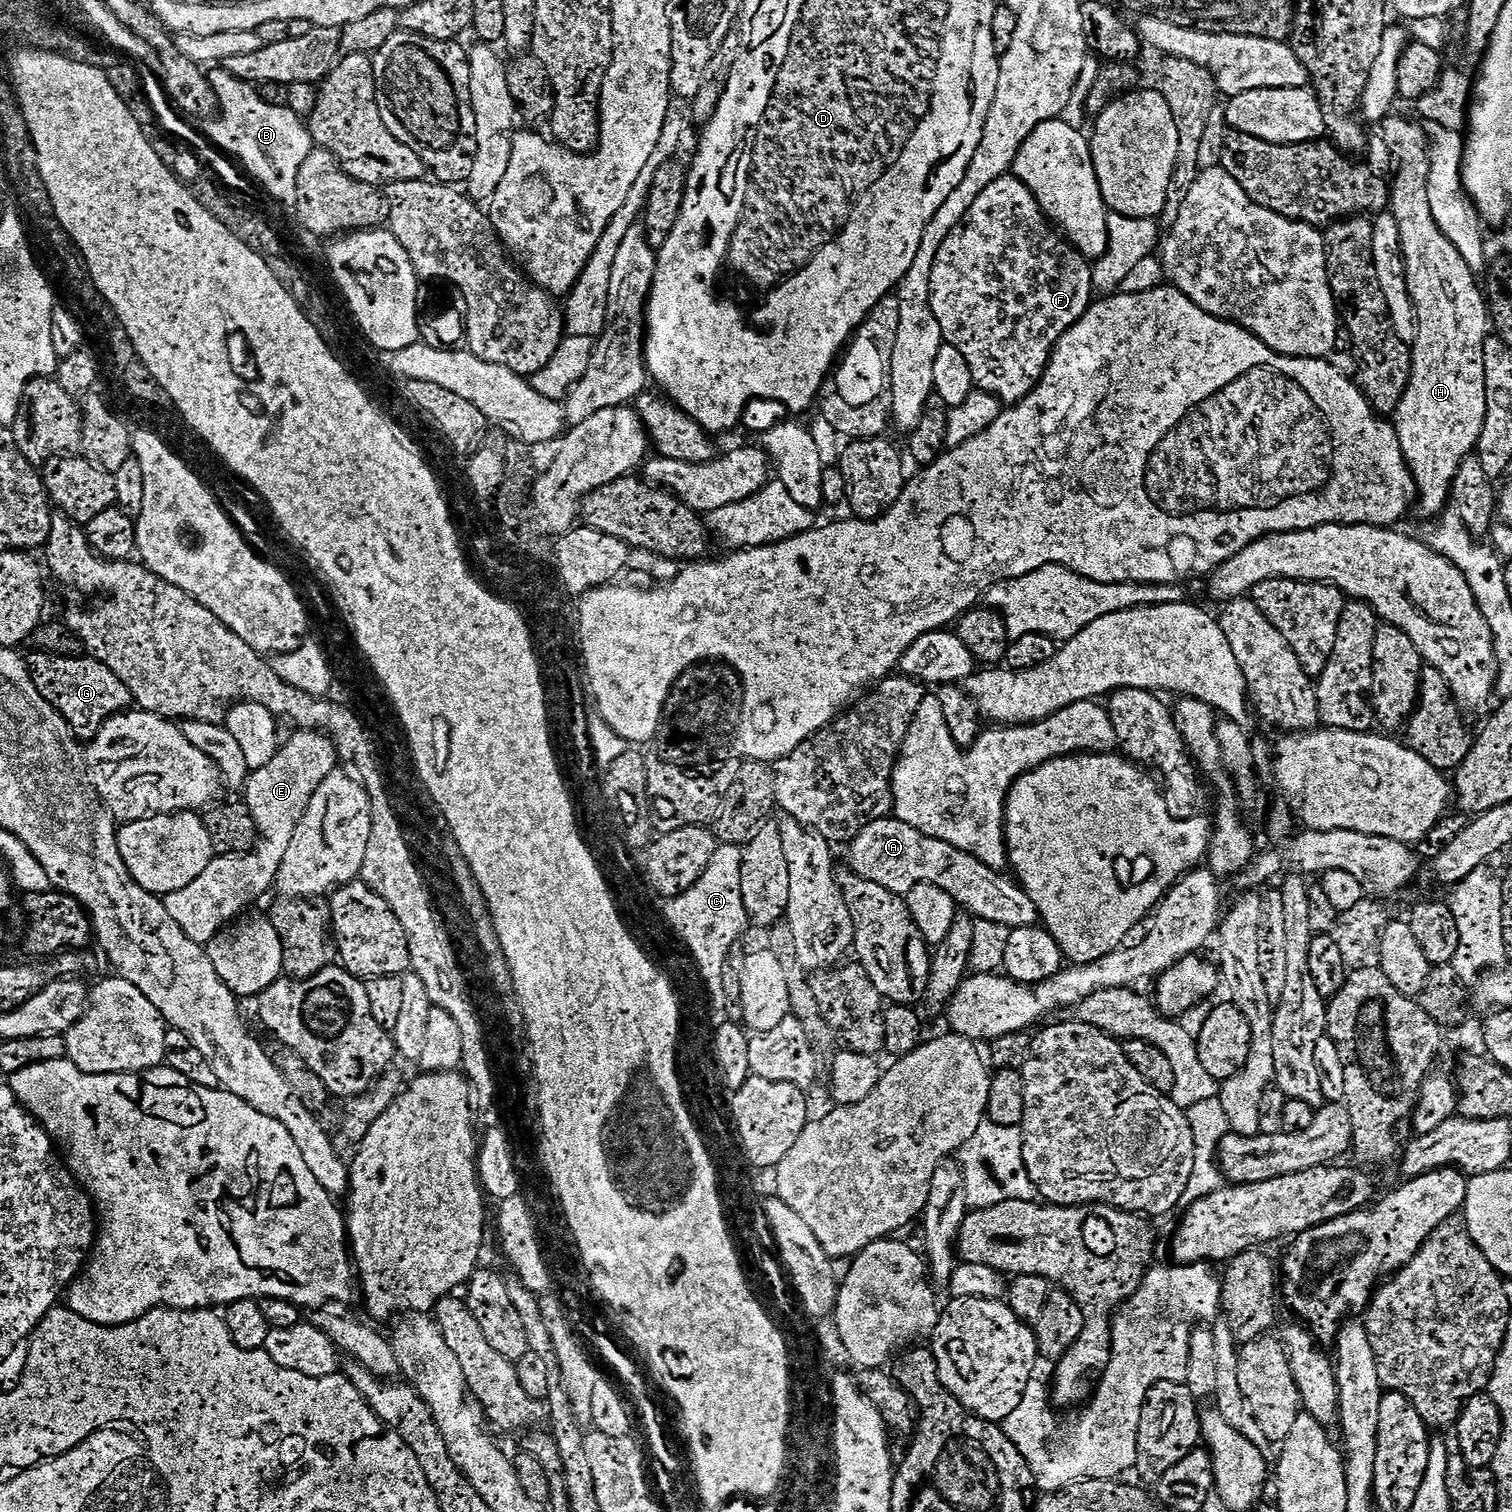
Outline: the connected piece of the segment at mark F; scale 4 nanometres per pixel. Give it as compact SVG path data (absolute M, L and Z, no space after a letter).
M1012 174L1002 175L982 189L962 223L949 231L939 245L940 249L934 258L934 266L930 274L930 306L934 310L934 318L938 318L938 326L942 326L944 342L954 346L954 350L961 352L962 358L966 358L966 366L970 366L973 385L979 391L989 392L997 400L1011 406L1032 392L1048 365L1048 357L1052 355L1056 343L1088 313L1088 306L1094 300L1094 295L1092 296L1094 272L1090 267L1089 257L1083 256L1080 251L1073 248L1071 243L1053 227L1040 209L1040 204L1034 198L1032 191Z

